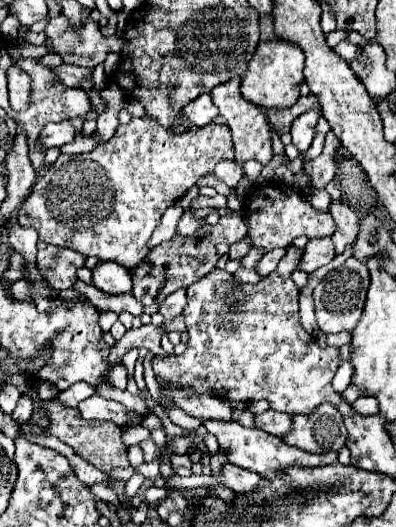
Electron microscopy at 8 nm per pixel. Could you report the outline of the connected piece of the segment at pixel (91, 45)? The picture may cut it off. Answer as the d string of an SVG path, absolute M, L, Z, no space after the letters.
M56 16L50 18L46 24L44 34L48 36L46 46L50 46L54 50L54 54L58 54L64 64L74 64L74 66L84 66L84 68L96 68L98 64L104 62L104 56L108 52L122 52L122 48L126 46L124 38L114 34L114 36L102 36L102 32L96 28L96 22L88 16L80 28L74 28L70 24L70 20L66 20L66 16Z

